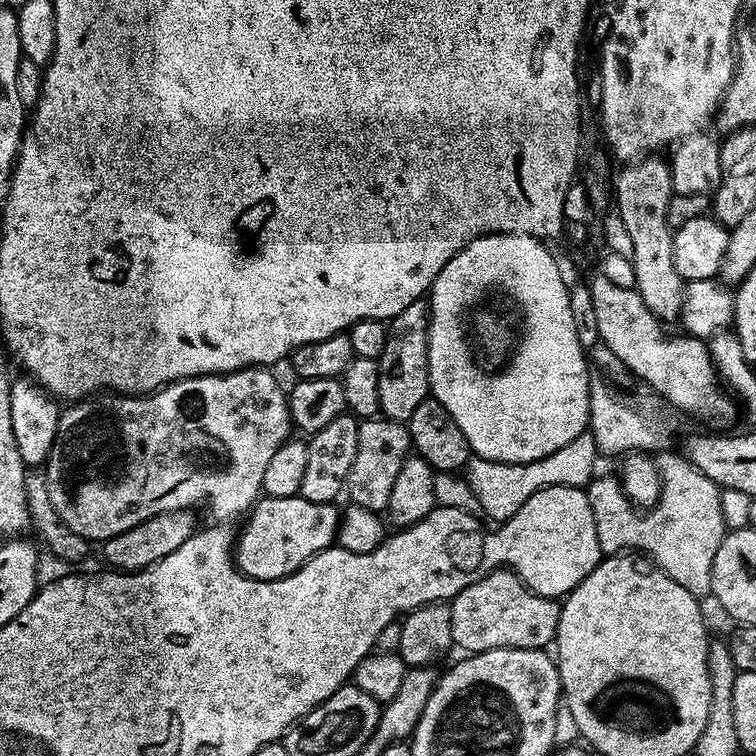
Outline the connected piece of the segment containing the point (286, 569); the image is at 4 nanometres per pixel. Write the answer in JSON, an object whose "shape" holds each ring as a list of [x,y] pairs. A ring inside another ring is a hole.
{"shape":[[[261,495],[252,505],[243,521],[244,529],[238,532],[234,540],[234,559],[237,568],[244,575],[255,580],[280,580],[291,572],[296,572],[305,562],[312,560],[319,552],[333,547],[340,531],[341,509],[335,503],[315,504],[306,498],[291,496],[290,498],[274,498]]]}

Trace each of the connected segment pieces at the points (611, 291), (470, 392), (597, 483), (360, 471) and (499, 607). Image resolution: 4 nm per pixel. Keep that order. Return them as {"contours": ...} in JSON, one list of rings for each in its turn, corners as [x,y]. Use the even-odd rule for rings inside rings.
{"contours":[[[[593,275],[590,287],[594,302],[595,319],[598,321],[599,343],[605,344],[622,360],[633,377],[645,380],[651,391],[677,412],[689,412],[704,420],[717,420],[724,424],[738,416],[738,404],[722,387],[703,339],[687,334],[664,336],[661,323],[642,302],[635,288],[614,286],[602,275]]],[[[498,232],[494,236],[479,236],[470,242],[434,278],[430,289],[430,315],[428,318],[428,387],[431,399],[442,402],[458,422],[458,430],[466,434],[469,449],[479,459],[497,460],[507,464],[525,464],[546,458],[554,450],[562,450],[566,442],[574,442],[588,428],[588,377],[590,364],[586,359],[586,350],[578,342],[574,330],[573,315],[570,314],[569,287],[564,285],[559,273],[557,257],[551,256],[547,248],[534,236],[515,236]]],[[[669,450],[657,455],[660,494],[657,503],[644,513],[625,495],[617,477],[602,474],[588,485],[586,491],[594,518],[597,549],[603,555],[619,555],[632,549],[641,552],[679,585],[697,598],[704,598],[712,589],[714,556],[728,532],[722,518],[722,490],[681,453],[674,453]]],[[[364,418],[360,420],[358,430],[358,454],[346,485],[346,496],[357,508],[365,508],[377,514],[383,513],[390,502],[390,490],[394,490],[394,481],[398,479],[398,470],[413,451],[412,439],[407,423],[387,418]]],[[[497,570],[466,586],[450,602],[452,642],[468,654],[495,648],[547,649],[556,639],[560,604],[551,596],[531,592],[514,572]]]]}

